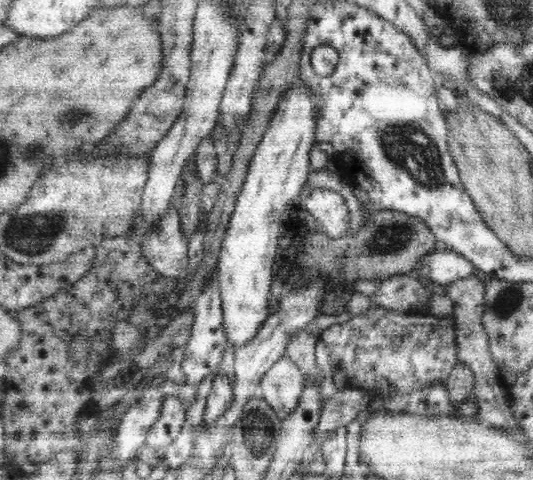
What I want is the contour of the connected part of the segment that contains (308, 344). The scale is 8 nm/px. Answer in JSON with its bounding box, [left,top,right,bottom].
[285,330,324,383]

